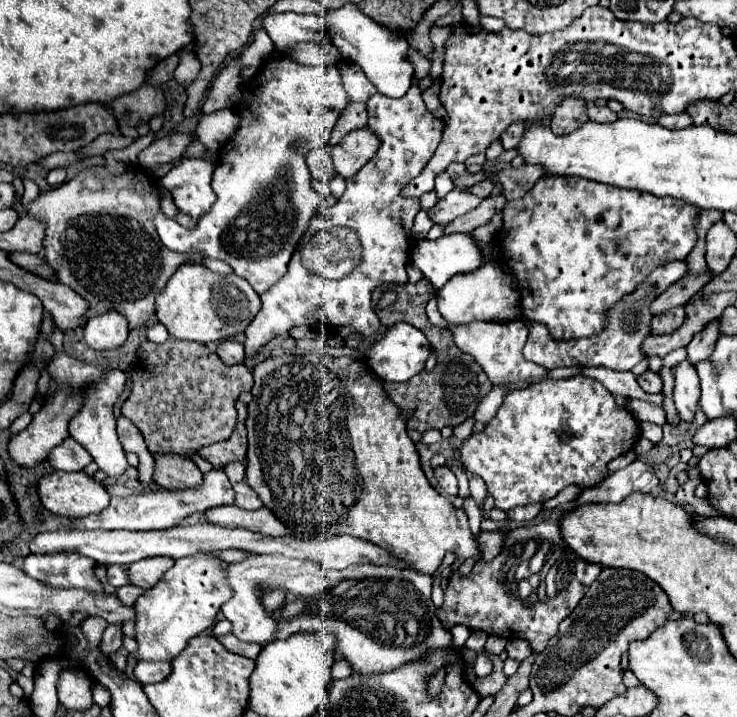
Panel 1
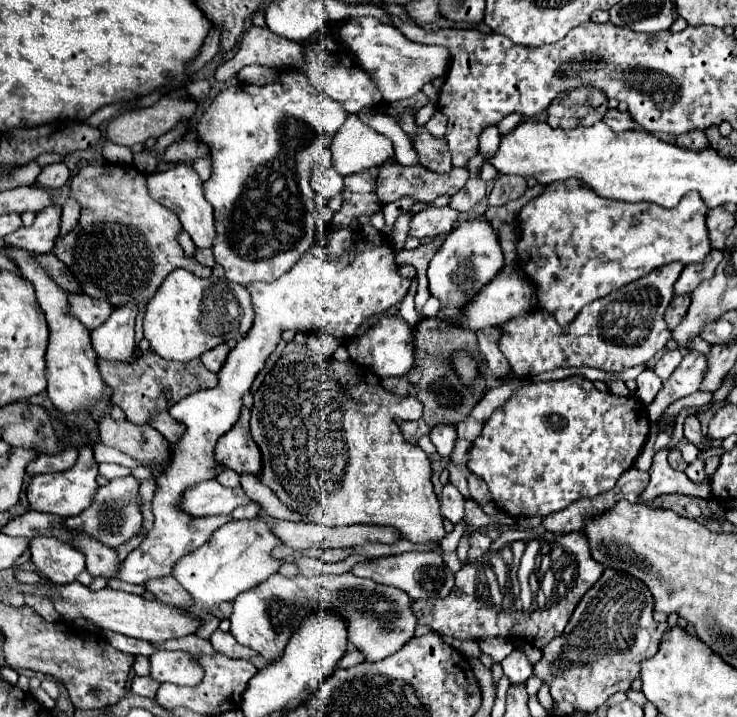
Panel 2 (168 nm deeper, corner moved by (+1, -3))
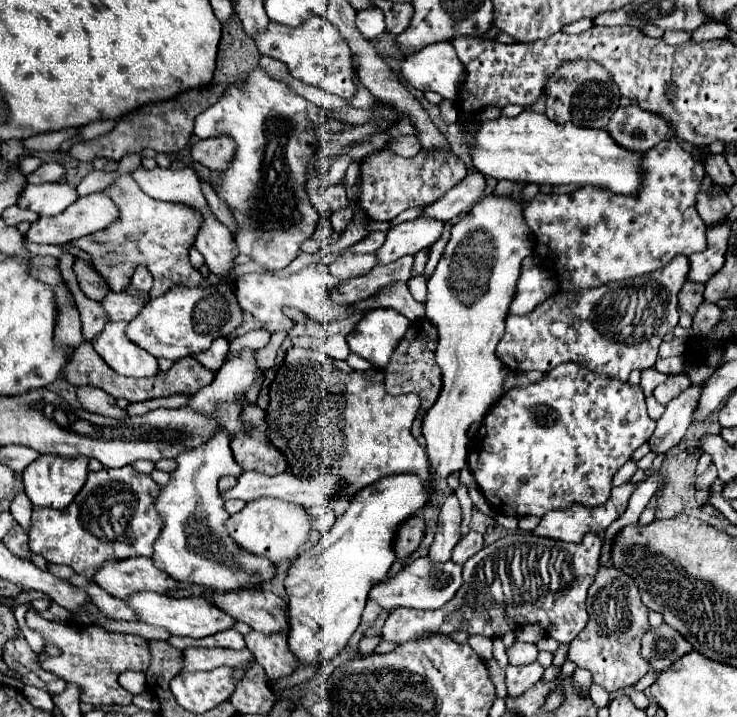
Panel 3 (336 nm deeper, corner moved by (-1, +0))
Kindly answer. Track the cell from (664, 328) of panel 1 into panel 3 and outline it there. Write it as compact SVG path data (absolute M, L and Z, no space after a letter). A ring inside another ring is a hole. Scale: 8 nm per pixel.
M685 281L683 289L679 291L679 309L693 315L703 301L703 289L705 289L705 285L701 285L701 283Z

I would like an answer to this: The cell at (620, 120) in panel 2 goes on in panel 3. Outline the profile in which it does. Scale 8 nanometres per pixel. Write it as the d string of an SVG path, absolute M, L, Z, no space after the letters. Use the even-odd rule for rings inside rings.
M639 105L619 107L613 113L607 131L615 143L619 143L619 147L641 153L649 151L661 141L675 139L675 133L661 115L643 111Z

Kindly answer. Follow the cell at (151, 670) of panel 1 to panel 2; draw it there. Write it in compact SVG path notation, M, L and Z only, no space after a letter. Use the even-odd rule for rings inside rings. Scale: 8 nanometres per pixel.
M155 652L149 656L149 676L157 682L173 682L181 686L193 686L203 678L203 670L191 662L187 652Z

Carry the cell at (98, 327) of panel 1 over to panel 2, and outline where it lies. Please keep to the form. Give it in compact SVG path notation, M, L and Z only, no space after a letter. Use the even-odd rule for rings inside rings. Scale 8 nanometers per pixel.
M125 304L113 310L113 314L91 332L93 350L99 358L115 362L131 362L131 358L135 358L135 316L137 306Z

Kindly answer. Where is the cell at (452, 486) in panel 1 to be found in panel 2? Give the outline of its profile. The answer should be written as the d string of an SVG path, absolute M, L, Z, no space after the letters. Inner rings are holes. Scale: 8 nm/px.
M445 484L443 494L441 494L441 514L443 514L443 518L457 524L463 518L463 512L465 512L463 494L453 484Z

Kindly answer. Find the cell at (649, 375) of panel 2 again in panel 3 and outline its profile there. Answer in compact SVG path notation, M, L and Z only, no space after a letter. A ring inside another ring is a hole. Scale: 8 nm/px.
M645 369L645 371L641 373L641 387L643 387L645 395L651 397L651 395L653 395L653 389L655 389L657 385L661 385L665 379L667 379L667 375L659 373L657 369Z

